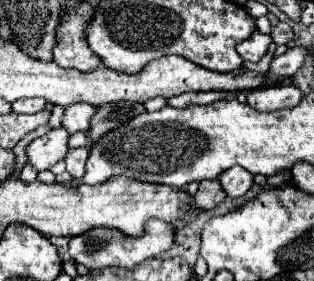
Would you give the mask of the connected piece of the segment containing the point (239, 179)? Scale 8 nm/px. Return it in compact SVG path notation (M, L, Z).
M234 166L234 168L230 168L230 170L226 170L226 172L222 172L220 174L220 178L218 178L218 182L222 184L222 188L226 190L226 196L230 196L230 198L240 198L240 196L244 196L246 192L248 192L248 188L252 186L252 174L250 172L246 172L244 168L240 168L240 166Z

